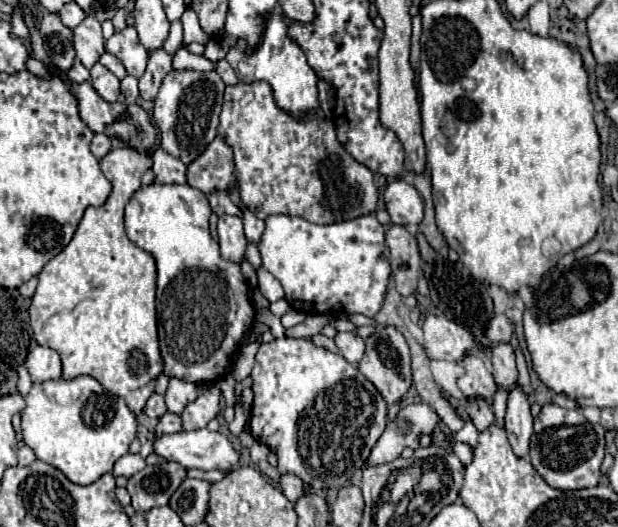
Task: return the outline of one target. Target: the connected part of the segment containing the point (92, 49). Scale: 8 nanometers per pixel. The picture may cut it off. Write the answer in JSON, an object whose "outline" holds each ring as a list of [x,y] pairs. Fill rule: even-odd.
{"outline":[[[87,16],[73,30],[73,34],[75,34],[73,44],[75,44],[77,58],[83,62],[85,68],[91,68],[101,58],[101,54],[105,52],[105,48],[103,48],[105,38],[101,34],[101,22],[95,20],[93,16]]]}

